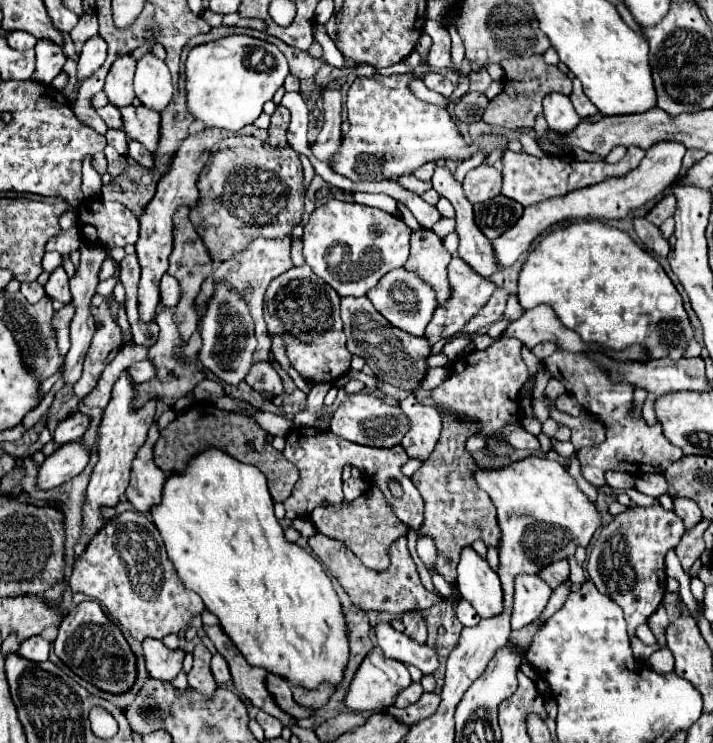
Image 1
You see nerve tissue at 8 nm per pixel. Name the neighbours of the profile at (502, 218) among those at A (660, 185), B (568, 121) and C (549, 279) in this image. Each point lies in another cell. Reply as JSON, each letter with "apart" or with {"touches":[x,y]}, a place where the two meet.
{"A":{"touches":[511,226]},"B":"apart","C":"apart"}

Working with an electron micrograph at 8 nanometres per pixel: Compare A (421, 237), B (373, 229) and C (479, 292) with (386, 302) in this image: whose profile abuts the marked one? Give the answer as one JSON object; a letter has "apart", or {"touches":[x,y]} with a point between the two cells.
{"A":{"touches":[425,281]},"B":{"touches":[380,278]},"C":{"touches":[430,319]}}

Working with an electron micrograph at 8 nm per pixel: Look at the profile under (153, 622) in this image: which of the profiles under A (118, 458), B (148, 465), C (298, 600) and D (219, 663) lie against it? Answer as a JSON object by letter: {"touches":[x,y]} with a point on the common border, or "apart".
{"A":{"touches":[89,542]},"B":{"touches":[140,512]},"C":{"touches":[174,565]},"D":"apart"}

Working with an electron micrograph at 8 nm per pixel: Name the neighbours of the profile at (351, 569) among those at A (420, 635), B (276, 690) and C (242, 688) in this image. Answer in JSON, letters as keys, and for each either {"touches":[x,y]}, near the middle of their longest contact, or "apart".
{"A":{"touches":[410,611]},"B":"apart","C":"apart"}

